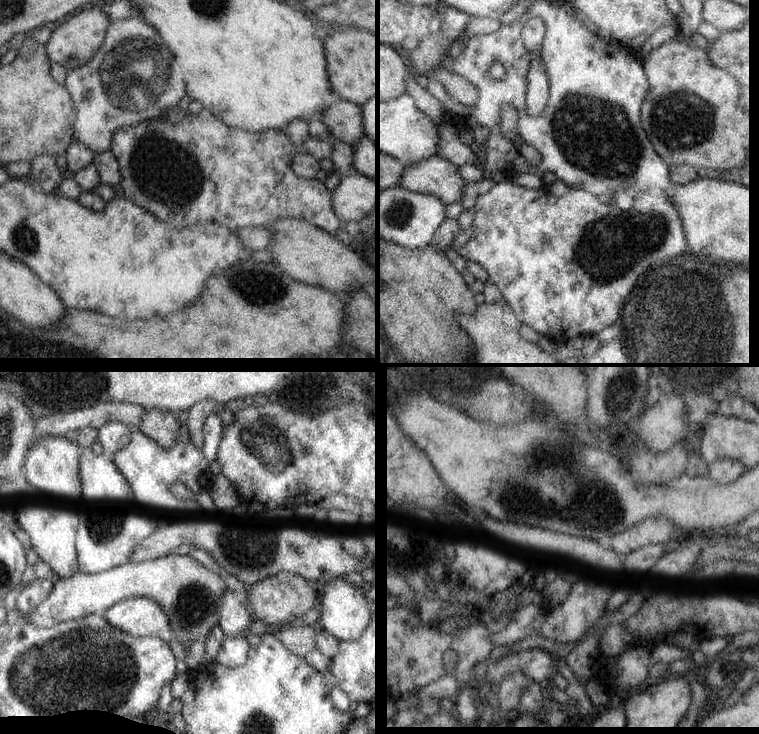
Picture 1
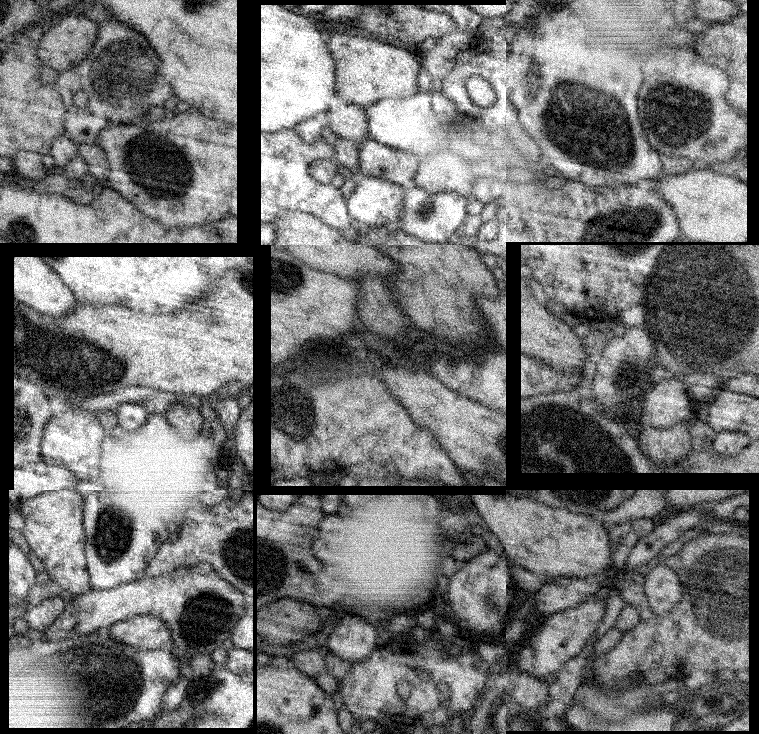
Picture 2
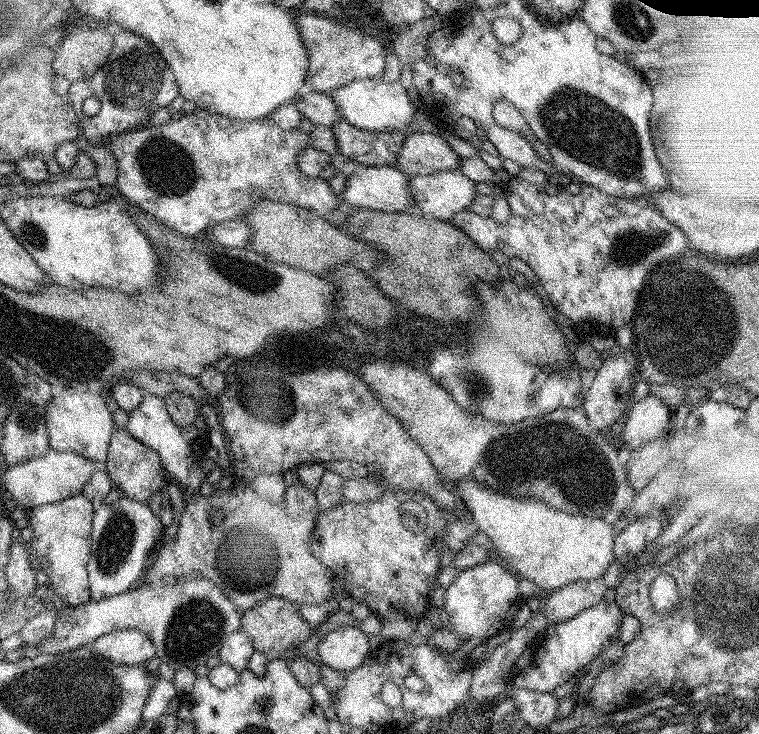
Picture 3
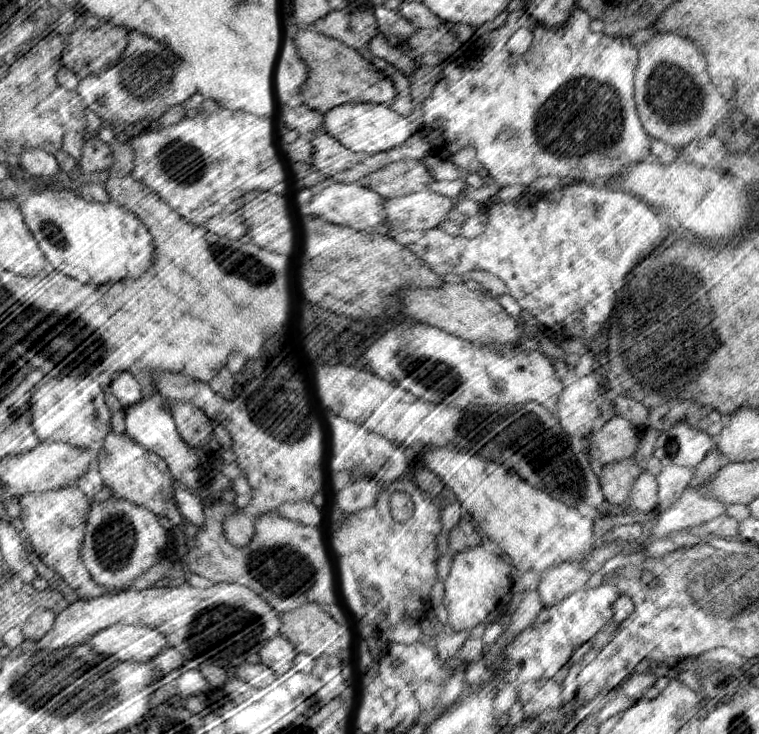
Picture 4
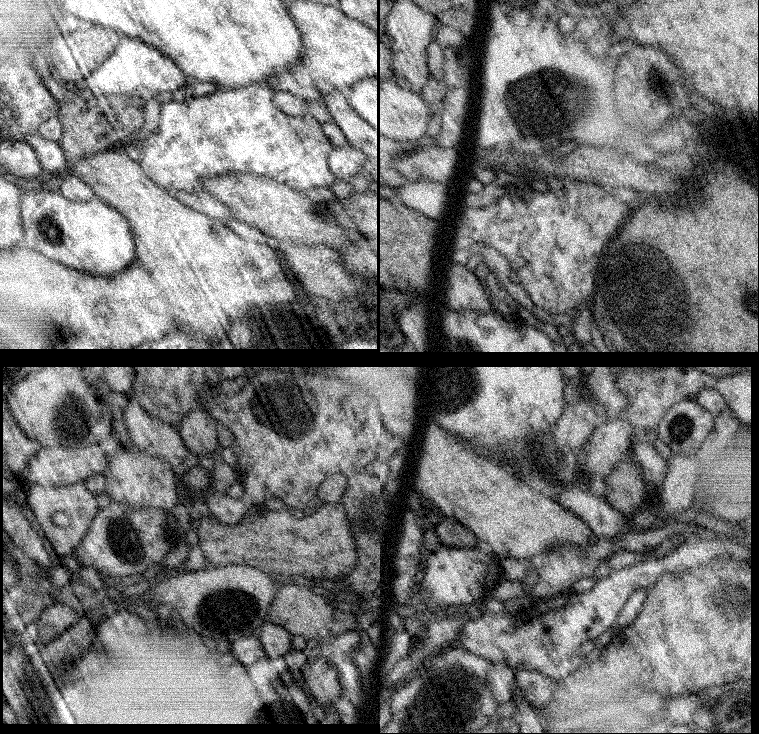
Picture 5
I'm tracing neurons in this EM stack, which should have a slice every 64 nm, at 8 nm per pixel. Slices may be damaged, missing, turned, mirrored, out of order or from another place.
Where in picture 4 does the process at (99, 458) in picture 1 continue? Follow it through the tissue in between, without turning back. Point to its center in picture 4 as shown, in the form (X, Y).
(134, 473)

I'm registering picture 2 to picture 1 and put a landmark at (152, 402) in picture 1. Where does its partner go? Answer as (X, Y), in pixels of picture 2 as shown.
(173, 387)

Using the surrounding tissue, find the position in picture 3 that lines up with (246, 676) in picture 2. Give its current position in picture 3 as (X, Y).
(230, 691)

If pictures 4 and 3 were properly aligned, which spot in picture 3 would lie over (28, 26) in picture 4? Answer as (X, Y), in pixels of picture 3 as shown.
(20, 35)

